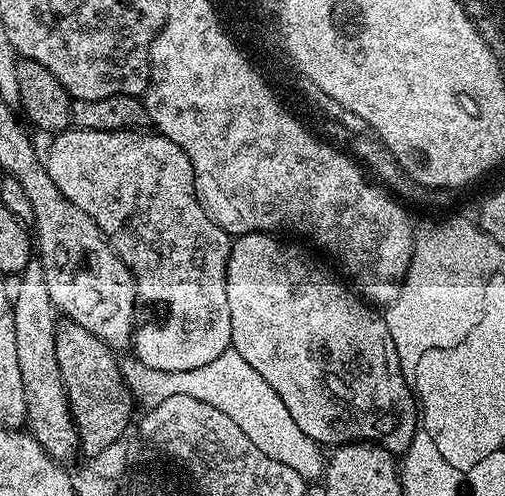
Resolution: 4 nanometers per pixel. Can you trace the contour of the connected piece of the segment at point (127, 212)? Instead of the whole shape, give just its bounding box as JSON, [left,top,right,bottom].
[43,128,233,374]

